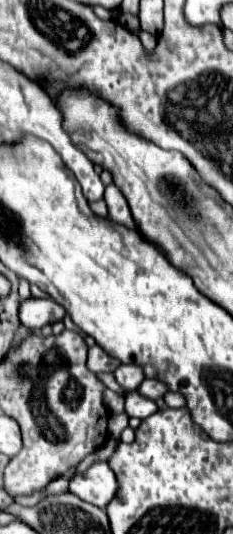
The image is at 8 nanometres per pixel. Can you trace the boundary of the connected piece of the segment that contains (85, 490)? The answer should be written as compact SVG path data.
M105 461L93 463L89 469L73 475L69 483L69 491L91 505L105 509L117 491L115 473Z

